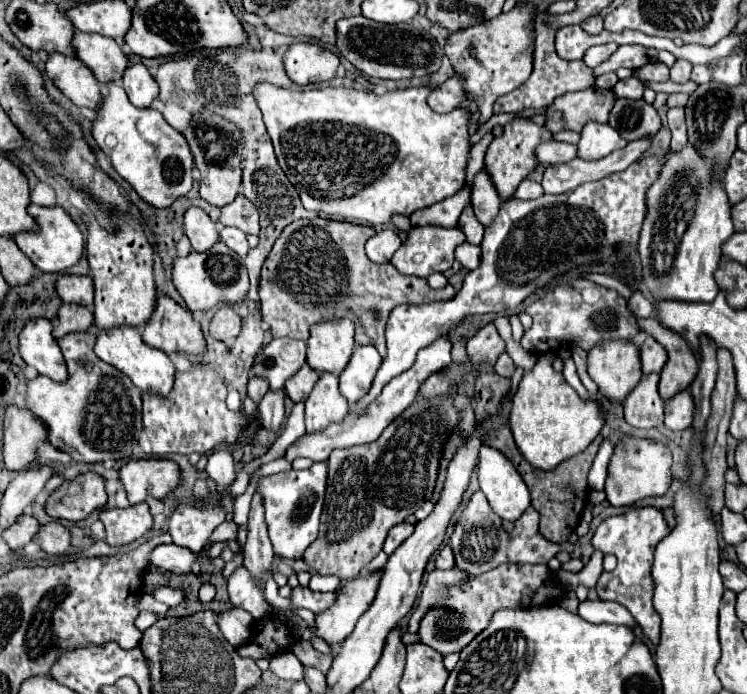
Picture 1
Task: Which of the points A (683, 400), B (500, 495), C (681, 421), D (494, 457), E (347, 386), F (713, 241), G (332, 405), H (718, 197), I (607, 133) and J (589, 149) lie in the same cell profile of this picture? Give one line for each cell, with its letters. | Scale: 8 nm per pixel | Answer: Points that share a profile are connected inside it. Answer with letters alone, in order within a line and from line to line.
A C
B D
E
F H
G
I J

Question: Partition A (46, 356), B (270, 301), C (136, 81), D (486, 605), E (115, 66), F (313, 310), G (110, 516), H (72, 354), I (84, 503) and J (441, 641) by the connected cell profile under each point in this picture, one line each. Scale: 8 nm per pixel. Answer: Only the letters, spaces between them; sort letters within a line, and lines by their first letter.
A
B F
C
D J
E
G
H
I

